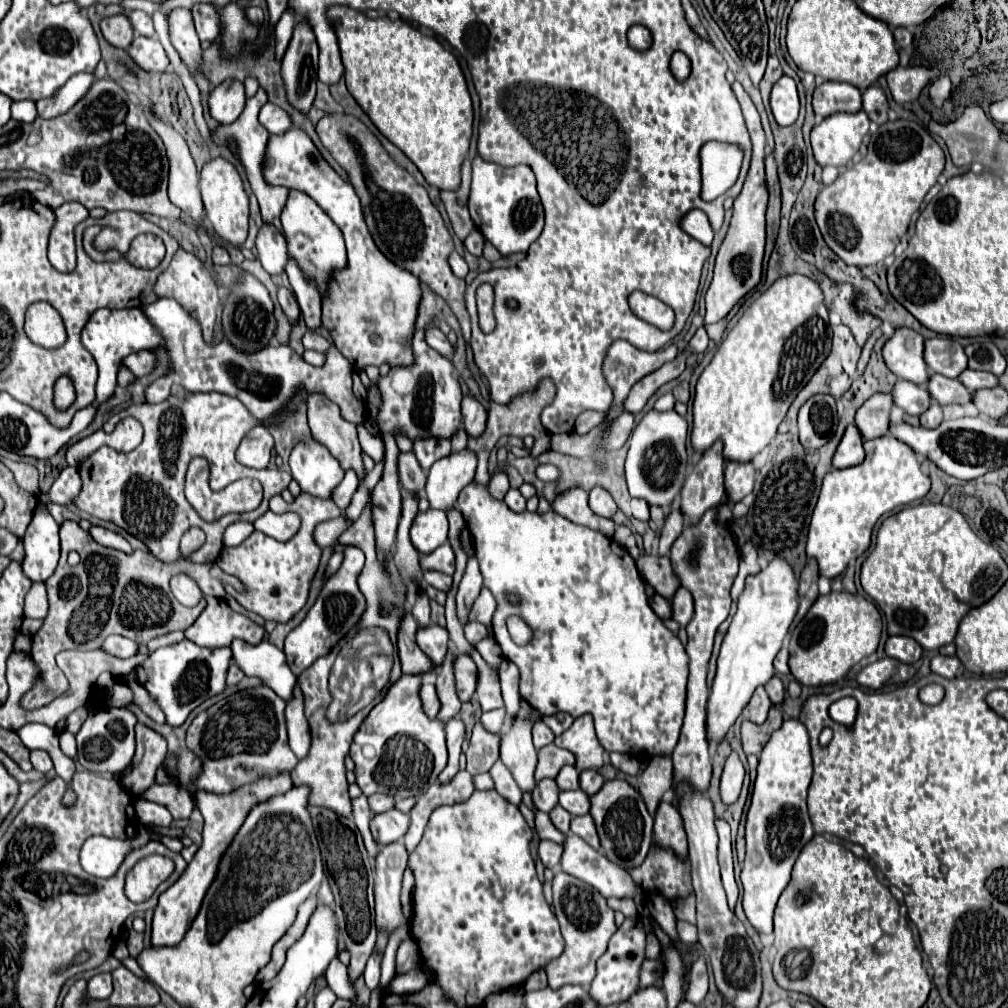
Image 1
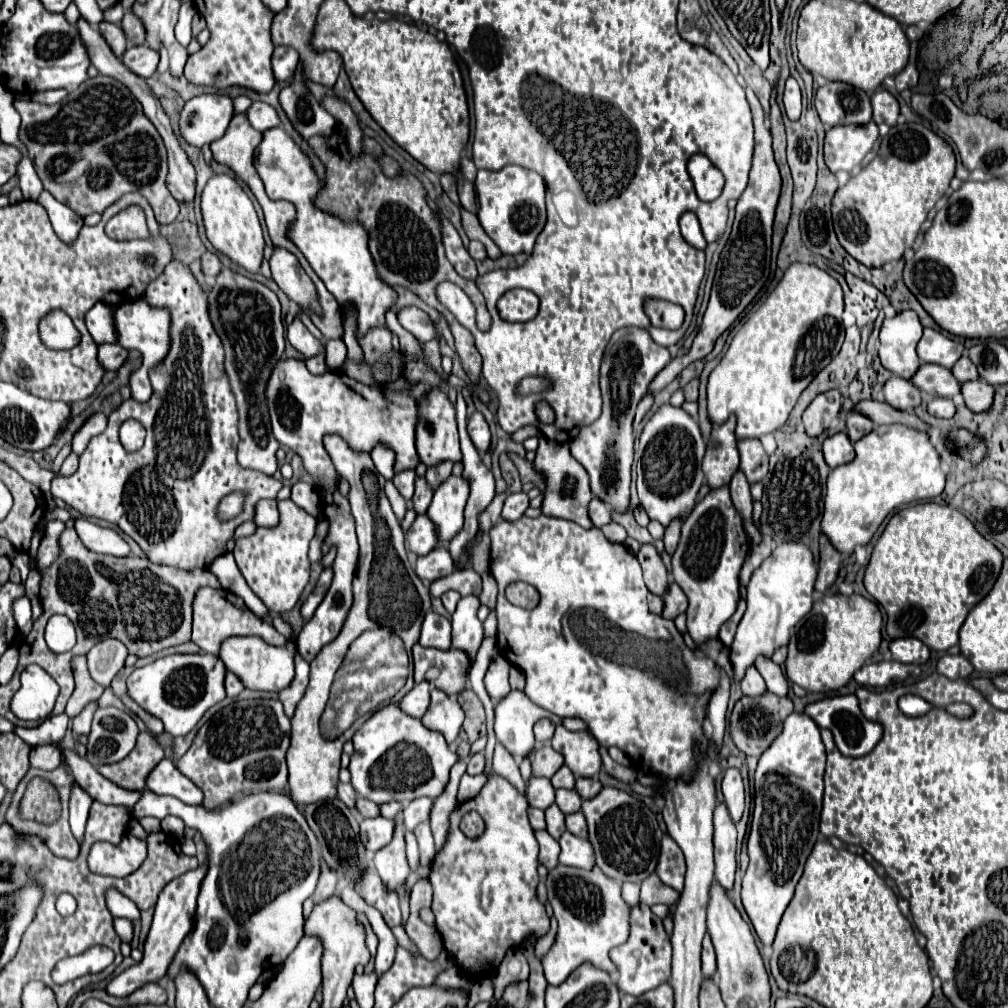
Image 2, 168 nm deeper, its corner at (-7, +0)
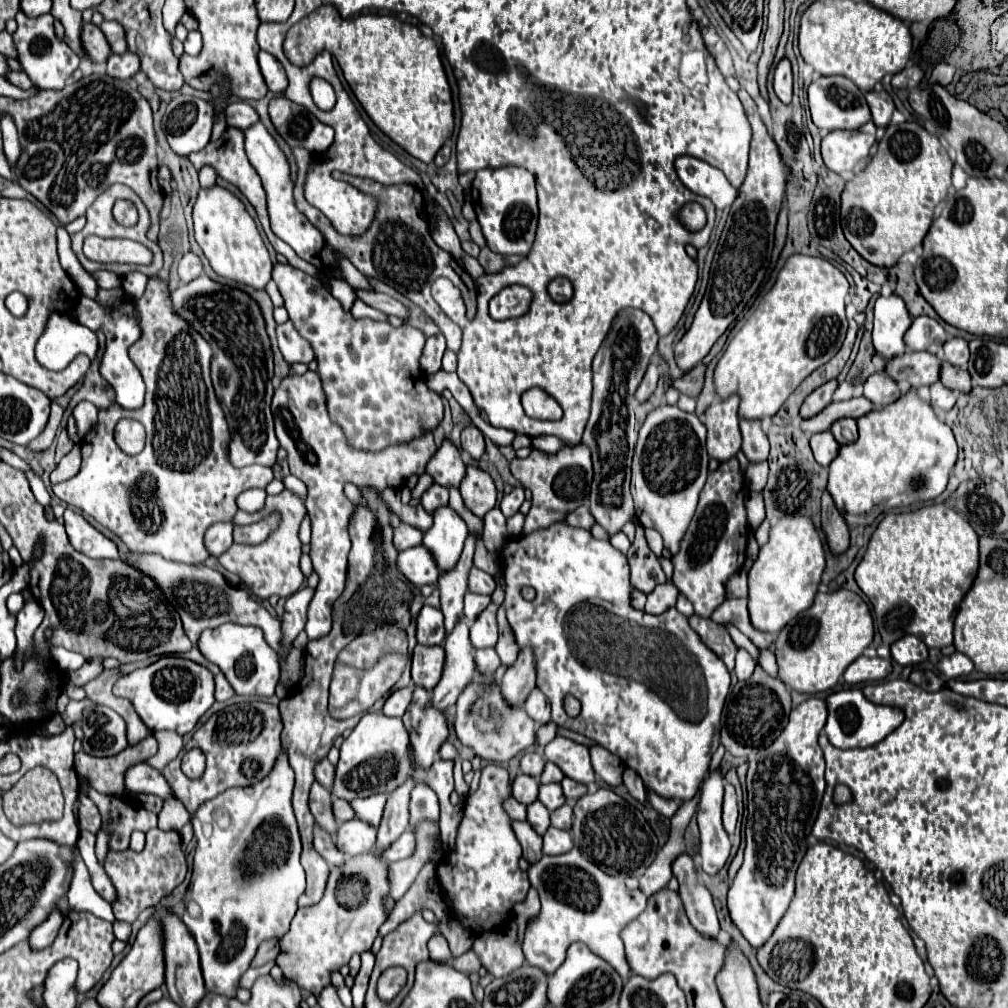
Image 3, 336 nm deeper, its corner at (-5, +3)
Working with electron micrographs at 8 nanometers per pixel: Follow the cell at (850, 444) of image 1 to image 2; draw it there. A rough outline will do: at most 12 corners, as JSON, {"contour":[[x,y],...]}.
{"contour":[[844,432],[826,438],[824,460],[830,468],[848,464],[854,456]]}

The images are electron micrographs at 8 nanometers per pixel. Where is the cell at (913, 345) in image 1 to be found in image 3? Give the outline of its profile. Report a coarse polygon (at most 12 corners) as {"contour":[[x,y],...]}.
{"contour":[[878,297],[872,341],[886,361],[906,351],[906,303]]}

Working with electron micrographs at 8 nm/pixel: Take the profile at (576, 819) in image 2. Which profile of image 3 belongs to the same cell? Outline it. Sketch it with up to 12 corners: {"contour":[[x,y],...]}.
{"contour":[[572,805],[552,811],[552,825],[570,831],[574,821]]}

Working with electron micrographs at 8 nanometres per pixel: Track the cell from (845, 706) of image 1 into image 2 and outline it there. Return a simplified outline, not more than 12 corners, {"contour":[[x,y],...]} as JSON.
{"contour":[[854,694],[806,706],[834,734],[844,756],[876,746],[880,726],[860,712]]}

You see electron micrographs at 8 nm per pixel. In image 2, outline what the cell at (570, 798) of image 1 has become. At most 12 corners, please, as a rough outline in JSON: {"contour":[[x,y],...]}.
{"contour":[[556,790],[556,806],[564,814],[580,810],[576,790]]}

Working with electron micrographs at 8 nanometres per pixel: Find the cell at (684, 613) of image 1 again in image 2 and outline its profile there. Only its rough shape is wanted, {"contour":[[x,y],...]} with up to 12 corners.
{"contour":[[676,582],[668,586],[662,618],[674,620],[686,612],[682,588]]}

